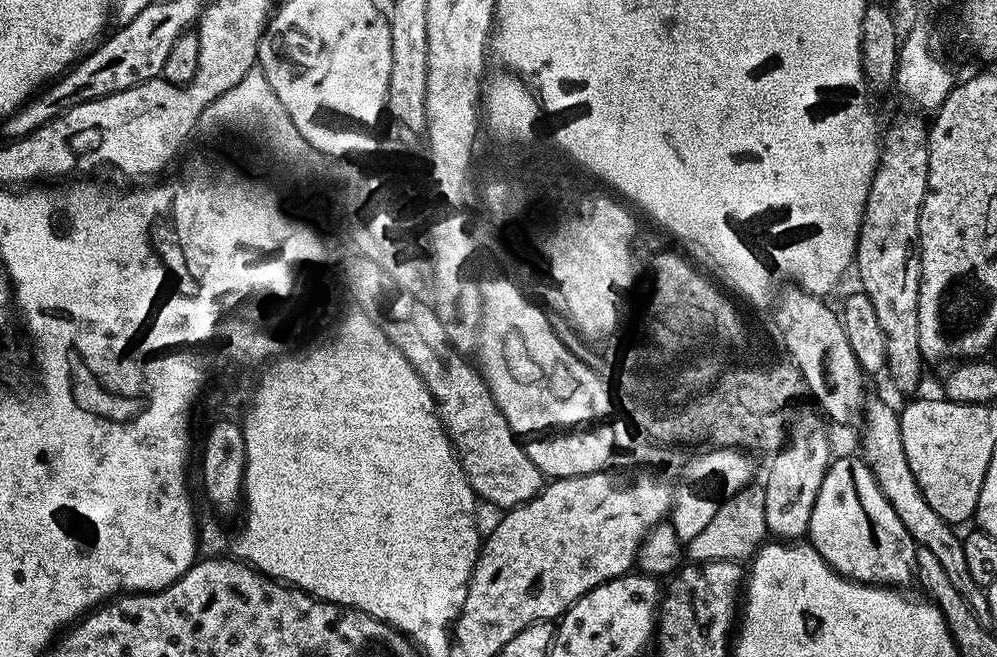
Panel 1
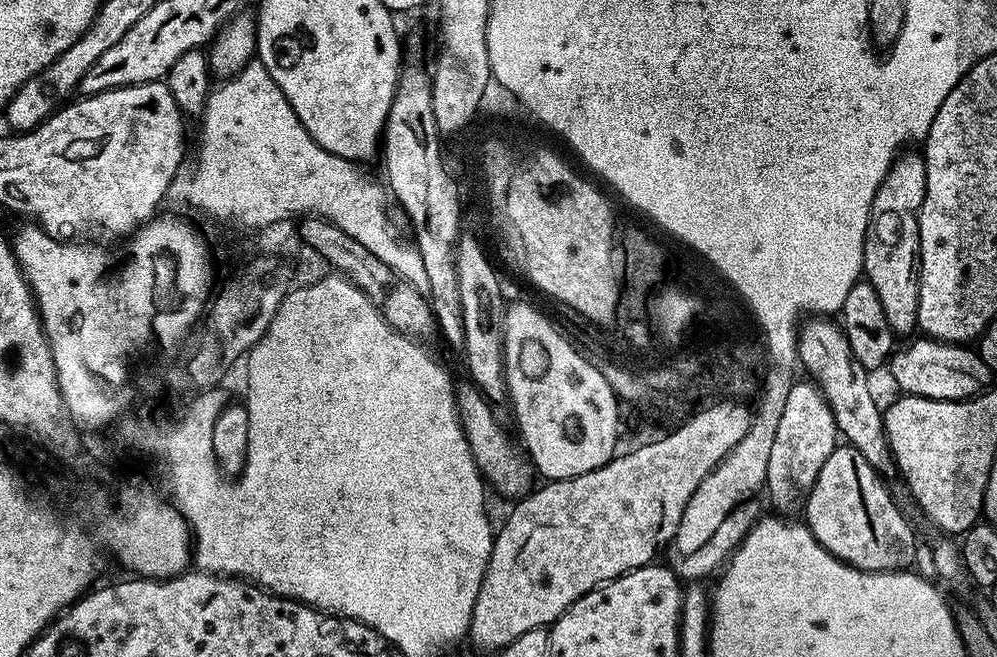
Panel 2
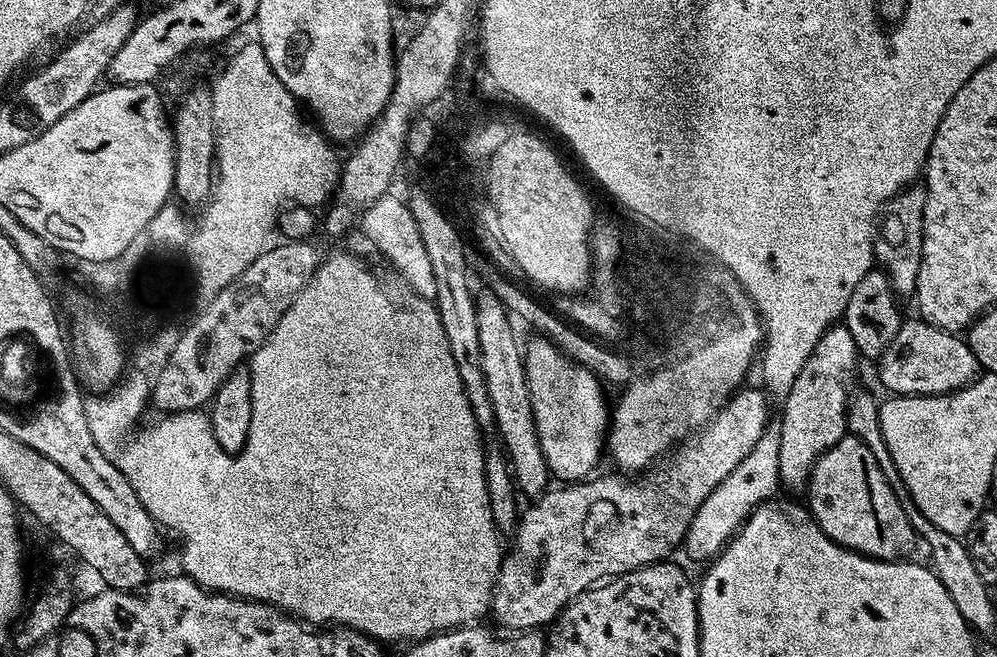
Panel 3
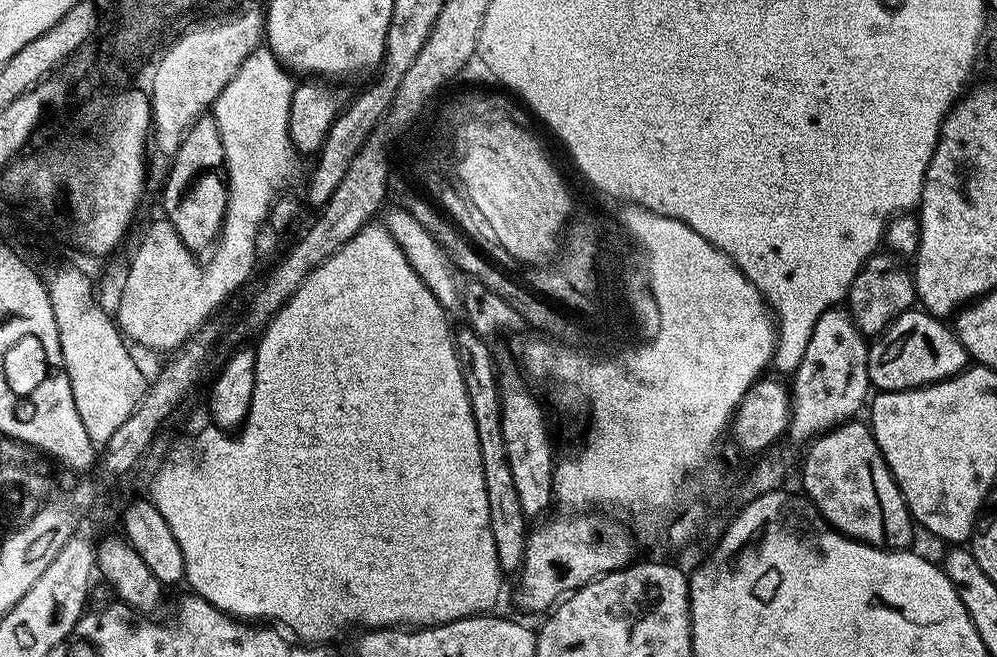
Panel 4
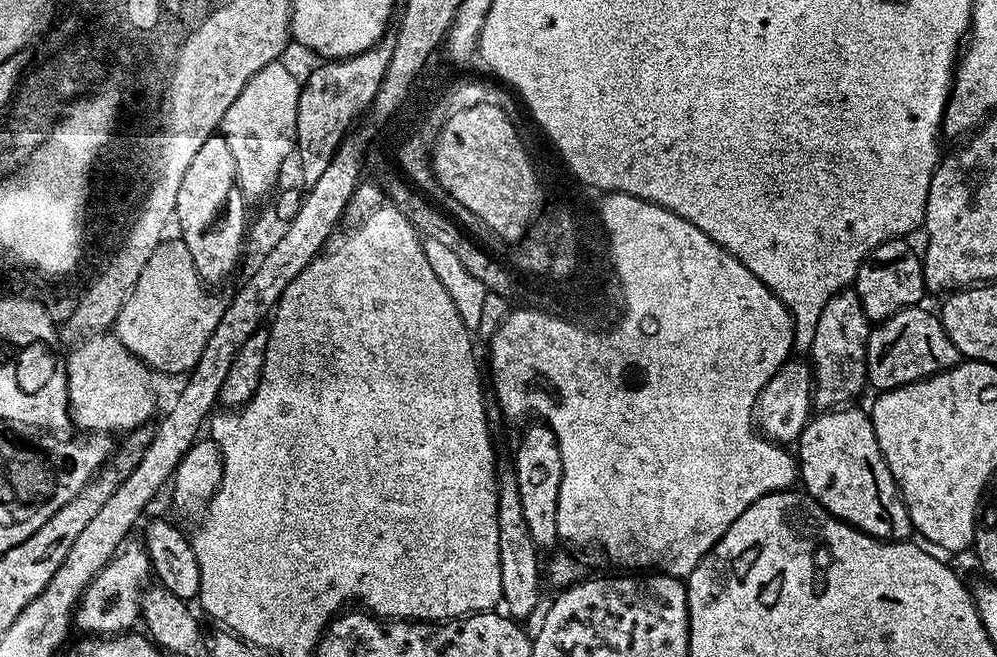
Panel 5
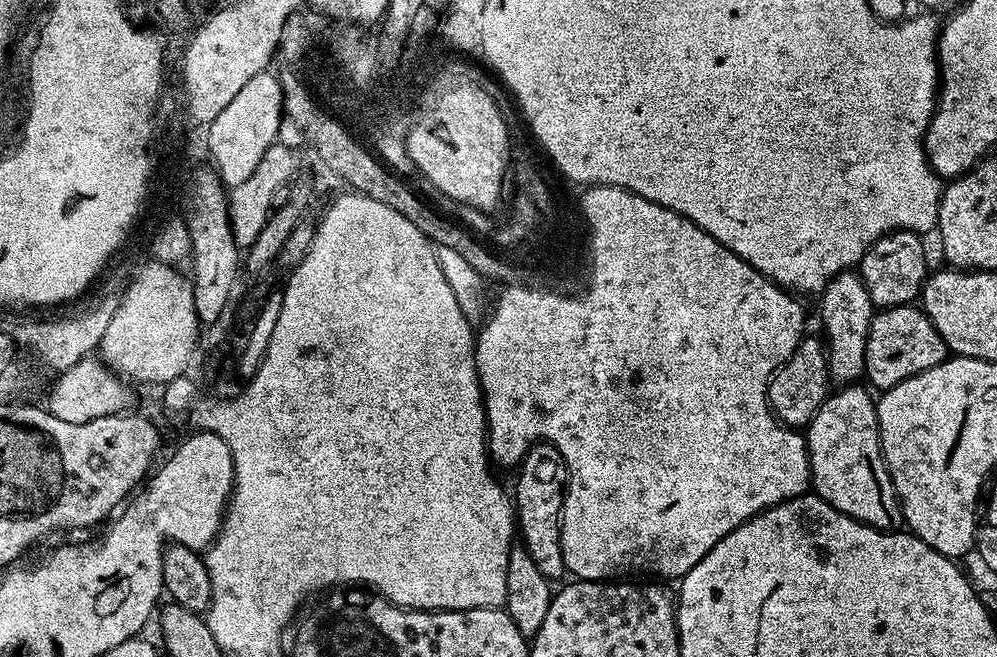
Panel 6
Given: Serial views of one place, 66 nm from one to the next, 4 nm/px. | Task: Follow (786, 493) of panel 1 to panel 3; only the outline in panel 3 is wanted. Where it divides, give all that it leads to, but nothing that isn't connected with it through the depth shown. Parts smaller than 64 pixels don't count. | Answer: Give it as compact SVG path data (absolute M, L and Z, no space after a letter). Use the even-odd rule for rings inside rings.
M834 324L824 332L819 339L818 345L811 352L805 366L796 379L794 385L790 388L790 394L782 402L784 408L780 414L781 441L779 456L779 478L784 488L790 490L803 491L812 475L812 468L816 464L825 449L833 448L844 435L847 435L846 413L850 399L846 385L852 380L852 374L860 363L860 355L854 343L854 338L846 330L843 324Z

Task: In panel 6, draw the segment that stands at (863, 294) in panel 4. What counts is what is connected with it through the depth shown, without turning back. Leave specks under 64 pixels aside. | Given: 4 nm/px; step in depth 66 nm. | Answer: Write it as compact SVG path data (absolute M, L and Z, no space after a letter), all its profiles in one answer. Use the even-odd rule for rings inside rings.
M897 230L889 232L881 240L875 240L867 254L860 259L858 273L870 298L877 309L897 308L903 304L912 304L923 293L924 282L930 275L928 256L924 253L924 244L915 232Z

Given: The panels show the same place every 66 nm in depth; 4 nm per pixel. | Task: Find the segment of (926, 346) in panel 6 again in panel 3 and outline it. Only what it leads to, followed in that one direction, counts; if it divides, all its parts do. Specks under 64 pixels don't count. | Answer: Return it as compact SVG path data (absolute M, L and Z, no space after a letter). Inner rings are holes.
M919 318L905 319L901 323L898 334L894 334L890 346L886 346L886 350L880 356L878 367L881 382L889 388L889 393L898 396L943 396L946 392L956 392L965 388L981 371L978 358L974 358L974 350L970 350L963 335L947 332Z

